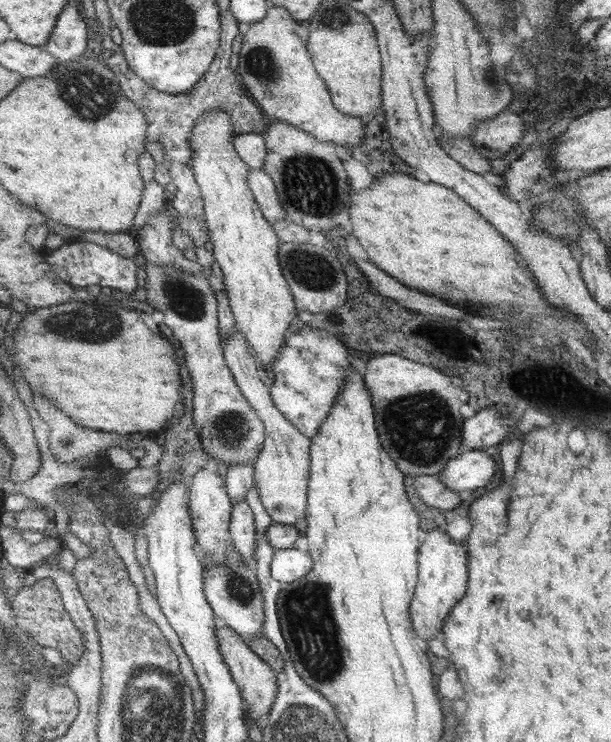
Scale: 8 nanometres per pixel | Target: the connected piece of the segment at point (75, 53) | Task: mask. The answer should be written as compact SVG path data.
M66 4L66 7L46 44L48 51L59 62L80 59L89 42L90 23L84 18L81 7L73 4Z

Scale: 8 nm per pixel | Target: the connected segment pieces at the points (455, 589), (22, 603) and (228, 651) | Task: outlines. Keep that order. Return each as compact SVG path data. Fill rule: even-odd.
M433 528L425 533L424 543L419 549L419 586L416 587L411 603L411 618L415 624L416 634L428 641L437 638L439 632L444 632L446 620L454 610L454 606L466 595L470 579L470 553L464 542L459 542L441 528Z
M50 578L38 579L33 585L21 587L17 592L10 594L9 604L15 612L17 626L33 635L42 647L55 648L61 652L67 662L73 666L79 664L86 651L84 634L66 609L58 586Z
M229 626L227 629L221 627L221 629L216 632L218 632L219 648L231 669L234 679L242 689L249 717L254 719L258 725L262 726L264 724L262 718L265 717L265 714L266 716L270 715L271 709L273 709L275 705L275 699L277 699L278 696L278 673L270 664L267 664L267 661L263 660L257 652L253 652L247 640Z

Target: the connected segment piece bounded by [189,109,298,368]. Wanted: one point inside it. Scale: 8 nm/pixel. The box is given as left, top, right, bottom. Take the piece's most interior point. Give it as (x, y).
(245, 245)

